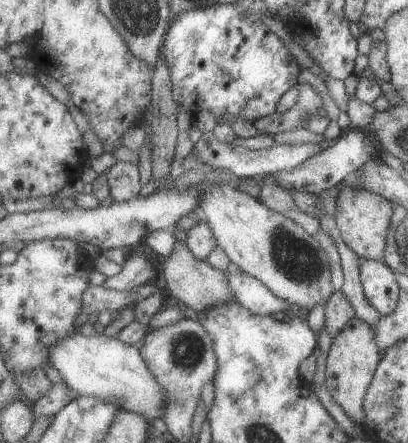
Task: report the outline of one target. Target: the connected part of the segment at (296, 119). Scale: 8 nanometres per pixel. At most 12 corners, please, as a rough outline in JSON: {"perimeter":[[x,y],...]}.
{"perimeter":[[298,82],[295,106],[253,121],[258,133],[306,129],[323,134],[317,92]]}

